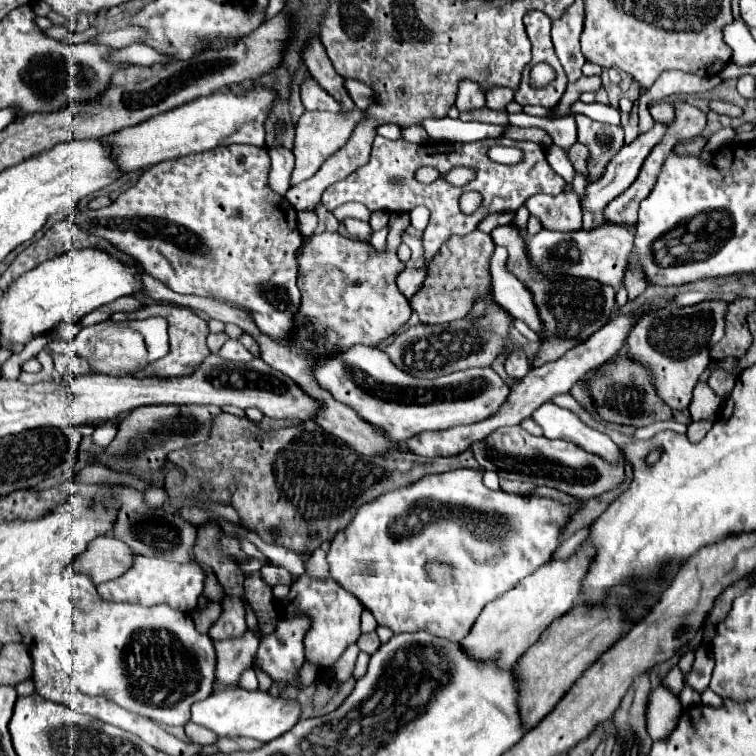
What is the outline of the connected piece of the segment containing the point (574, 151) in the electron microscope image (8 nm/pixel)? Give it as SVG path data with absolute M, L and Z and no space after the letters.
M574 143L568 149L568 159L572 161L574 169L578 173L582 173L584 177L586 177L586 157L590 157L590 153L586 153L586 145L582 145L582 143Z

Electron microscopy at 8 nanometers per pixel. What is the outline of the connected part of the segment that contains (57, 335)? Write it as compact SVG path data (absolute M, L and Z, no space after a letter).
M76 323L76 325L75 324L59 325L57 328L53 329L48 335L49 337L56 341L68 339L71 336L76 336L79 332L79 329L82 329L82 327L80 327L80 323Z

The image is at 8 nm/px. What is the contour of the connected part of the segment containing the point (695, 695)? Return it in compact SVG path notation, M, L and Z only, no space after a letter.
M684 683L684 689L680 691L678 699L680 699L680 703L682 703L684 709L688 709L690 705L700 705L700 693L694 691L694 689L692 689L690 685L686 685L686 683Z

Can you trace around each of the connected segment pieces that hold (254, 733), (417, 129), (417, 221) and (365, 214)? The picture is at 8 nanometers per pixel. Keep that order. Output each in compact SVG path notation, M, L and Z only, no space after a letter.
M230 687L212 693L204 701L192 705L192 723L214 731L218 737L250 737L258 741L272 741L290 731L300 719L300 705L282 697L272 697L262 691L246 691L242 687Z
M420 125L406 127L406 129L402 129L402 133L404 133L404 139L406 139L406 141L426 143L426 139L428 139L428 133L426 133L426 131L424 131L424 127L420 127Z
M418 206L410 212L410 223L420 231L424 231L428 225L430 212L426 207Z
M355 202L346 203L335 209L332 213L339 221L342 221L347 217L352 217L368 222L371 216L371 212L366 206Z

